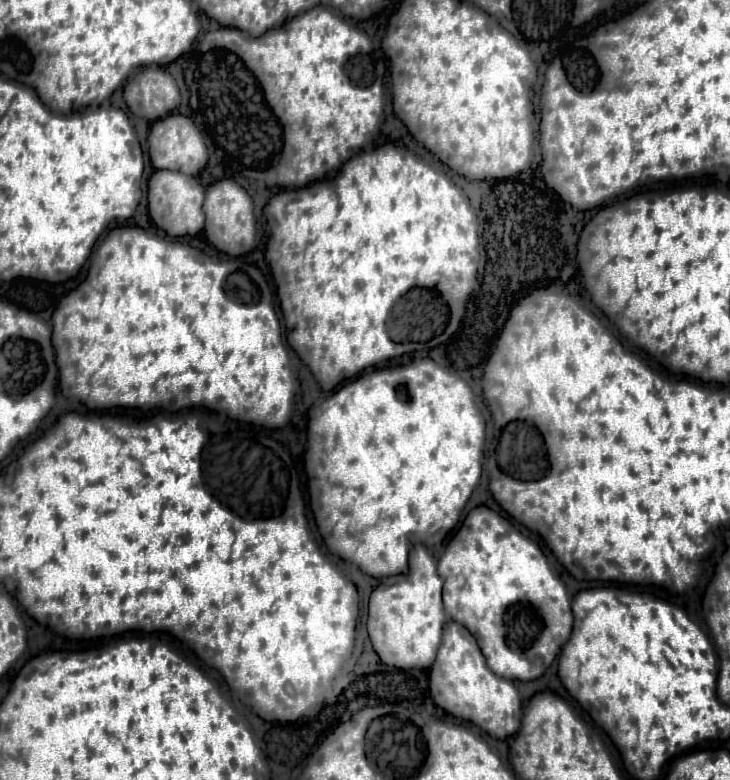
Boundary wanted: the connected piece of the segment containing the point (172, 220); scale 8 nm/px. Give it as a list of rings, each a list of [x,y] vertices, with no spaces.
[[[158,170],[148,182],[148,212],[152,222],[168,236],[196,236],[204,230],[204,188],[198,178],[190,178],[182,172]]]

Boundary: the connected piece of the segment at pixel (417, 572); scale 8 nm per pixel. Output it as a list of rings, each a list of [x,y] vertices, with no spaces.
[[[416,544],[410,552],[410,572],[384,578],[370,596],[366,622],[368,634],[376,654],[388,666],[402,670],[428,670],[436,660],[446,624],[446,612],[442,604],[442,580],[430,558],[432,556],[426,546]]]

